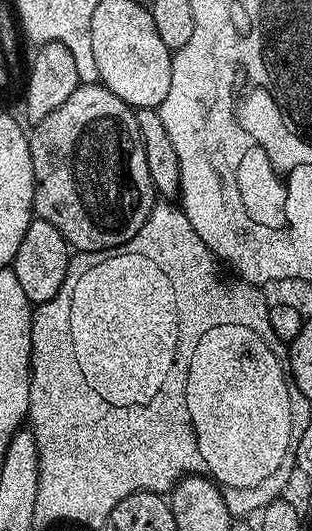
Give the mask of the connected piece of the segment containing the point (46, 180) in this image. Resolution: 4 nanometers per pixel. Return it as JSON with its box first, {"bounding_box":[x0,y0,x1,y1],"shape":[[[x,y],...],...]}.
{"bounding_box":[28,82,156,253],"shape":[[[101,82],[84,83],[74,90],[72,97],[68,97],[68,101],[64,101],[64,105],[60,105],[60,109],[48,113],[48,117],[44,117],[44,121],[33,124],[32,130],[29,132],[28,138],[32,169],[34,170],[34,215],[37,218],[56,225],[56,229],[60,229],[60,233],[66,239],[66,242],[78,253],[84,251],[111,251],[113,247],[124,245],[129,239],[136,237],[136,233],[140,233],[144,221],[148,221],[148,217],[154,208],[156,192],[152,177],[148,173],[146,146],[140,137],[140,125],[138,124],[135,108],[130,107],[124,101],[120,101],[120,97],[116,97],[116,93],[112,93],[102,86]]]}

